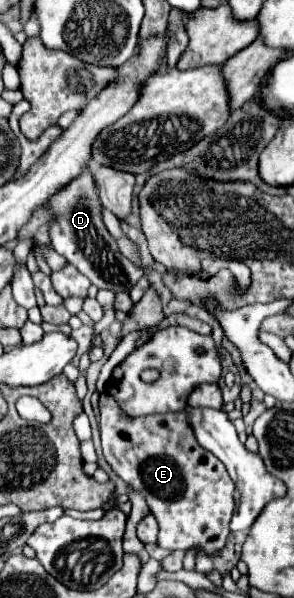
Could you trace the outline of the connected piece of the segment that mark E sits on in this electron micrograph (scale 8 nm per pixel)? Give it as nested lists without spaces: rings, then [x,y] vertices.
[[[101,393],[99,427],[105,459],[123,481],[145,495],[151,513],[157,517],[159,547],[169,551],[199,547],[213,555],[225,545],[235,509],[235,487],[223,463],[195,441],[183,411],[131,419],[111,395]]]

